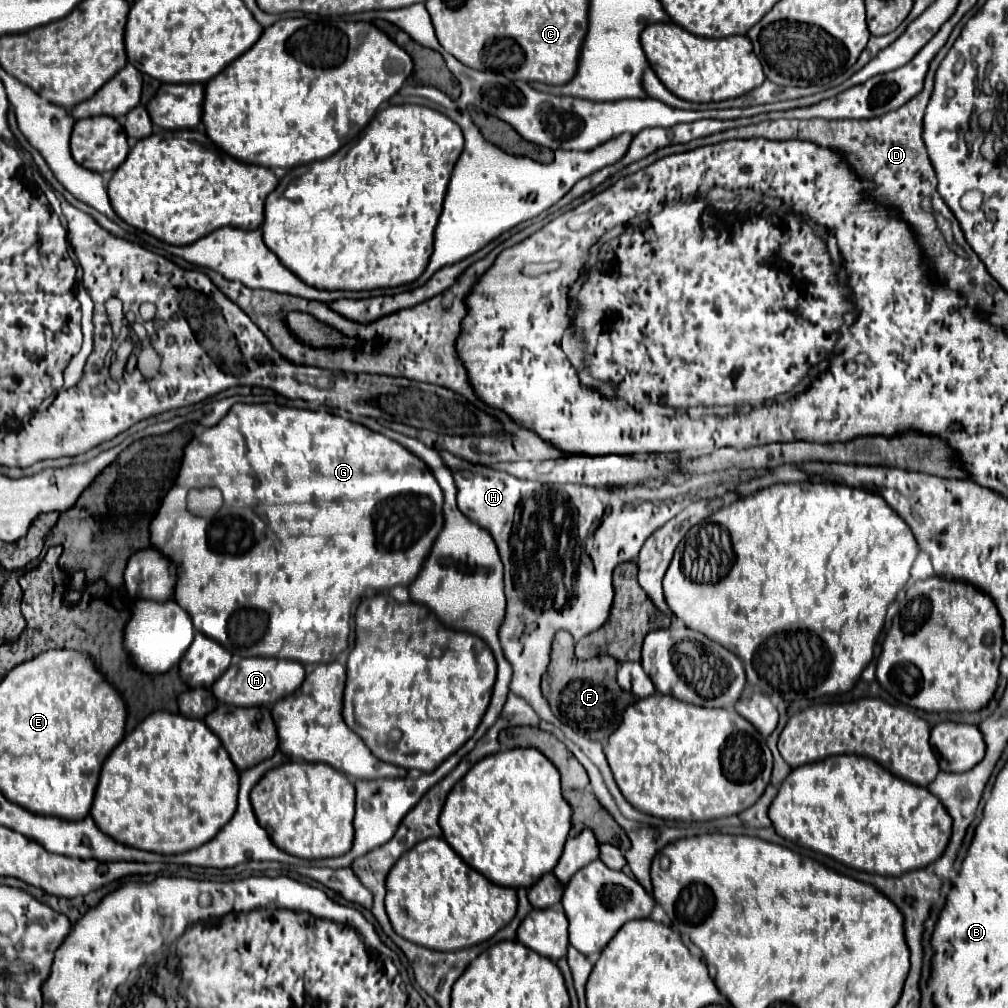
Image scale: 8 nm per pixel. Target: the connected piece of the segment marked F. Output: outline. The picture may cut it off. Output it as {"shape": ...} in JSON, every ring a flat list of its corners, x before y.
{"shape":[[564,631,558,633,552,643,550,667,542,681,542,691,550,701,552,713,560,721,568,723,576,731,580,729,578,731,580,735,584,731,590,739,604,743,618,729,624,709,638,699,636,695,620,689,620,685,616,683,616,671,618,671,618,661,608,655,592,657,588,661,576,659,574,639,570,633]]}

